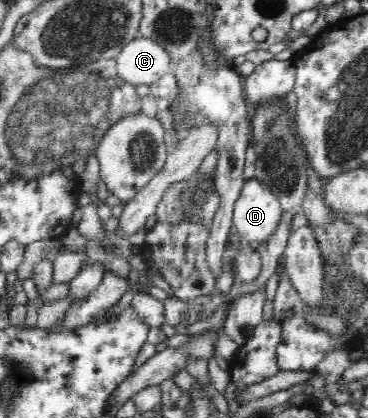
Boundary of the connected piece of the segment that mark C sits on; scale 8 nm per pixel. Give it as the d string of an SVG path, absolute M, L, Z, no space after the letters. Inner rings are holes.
M139 36L126 43L116 58L119 78L135 87L150 86L171 71L170 66L169 52L160 43Z

